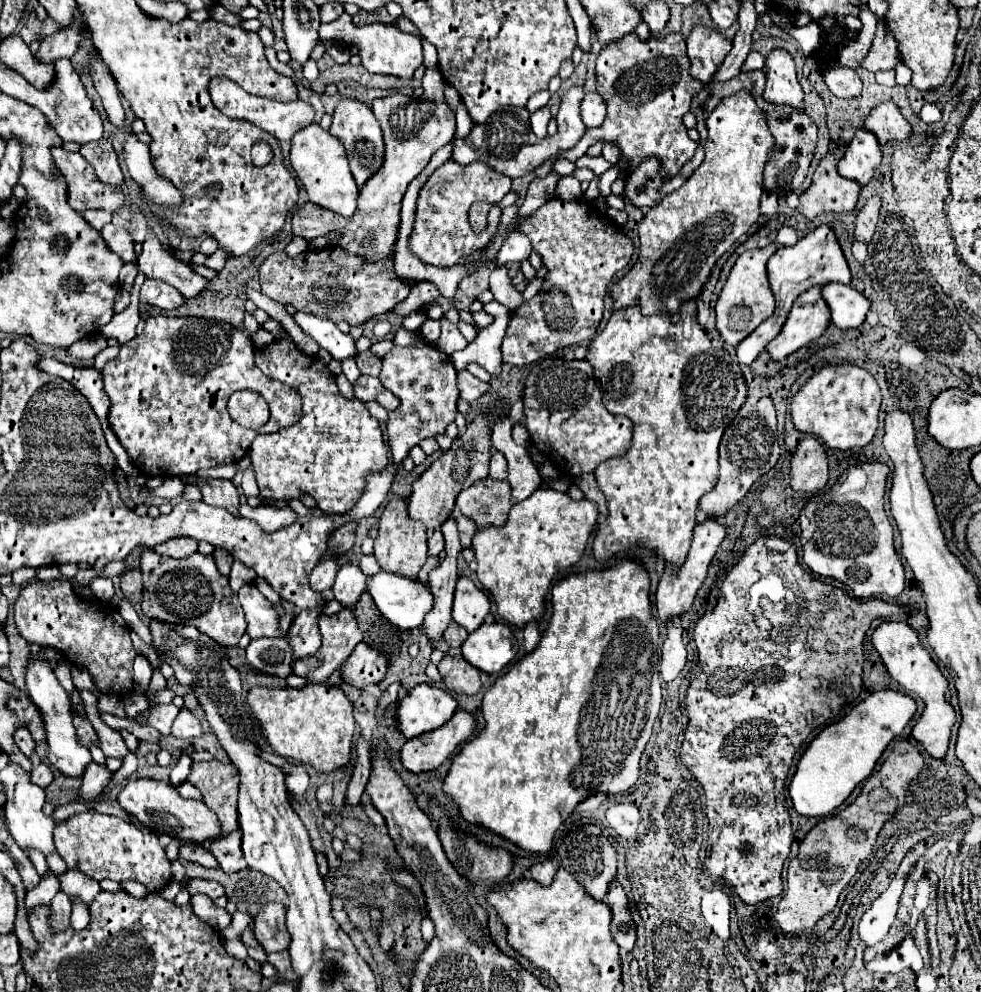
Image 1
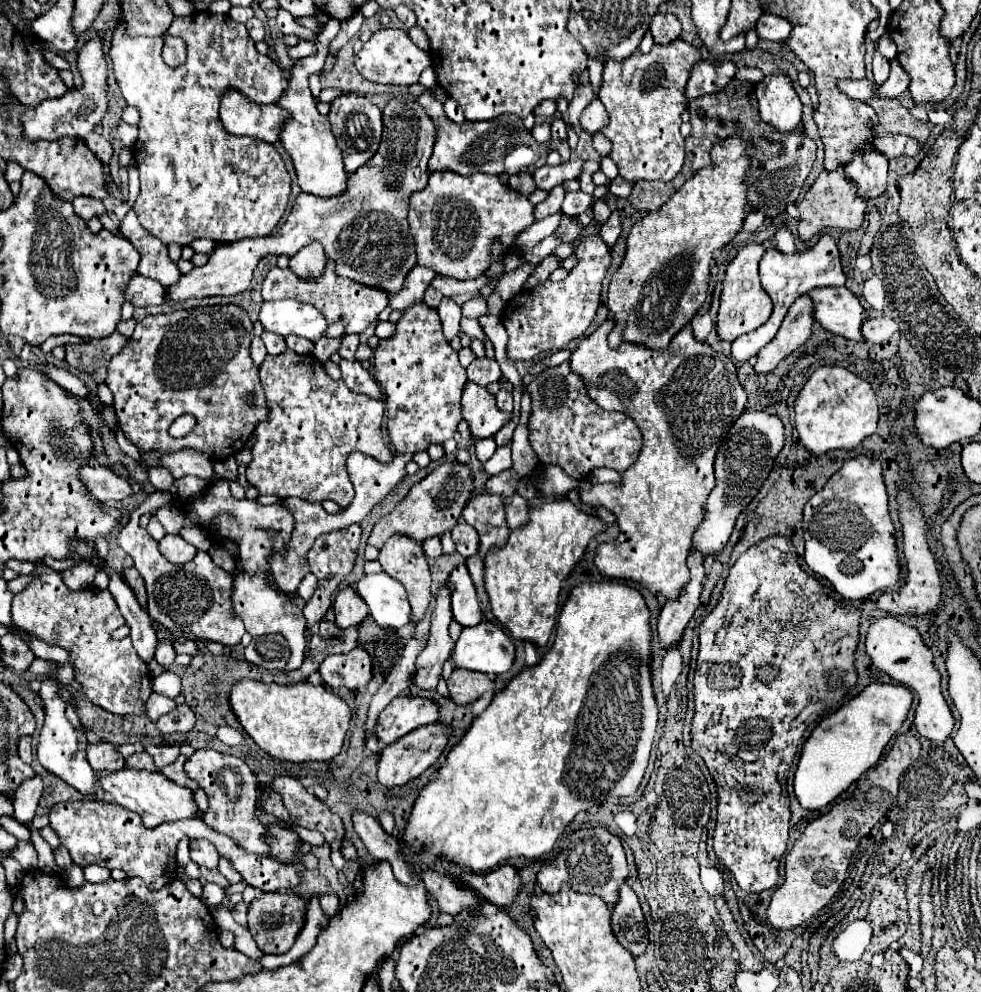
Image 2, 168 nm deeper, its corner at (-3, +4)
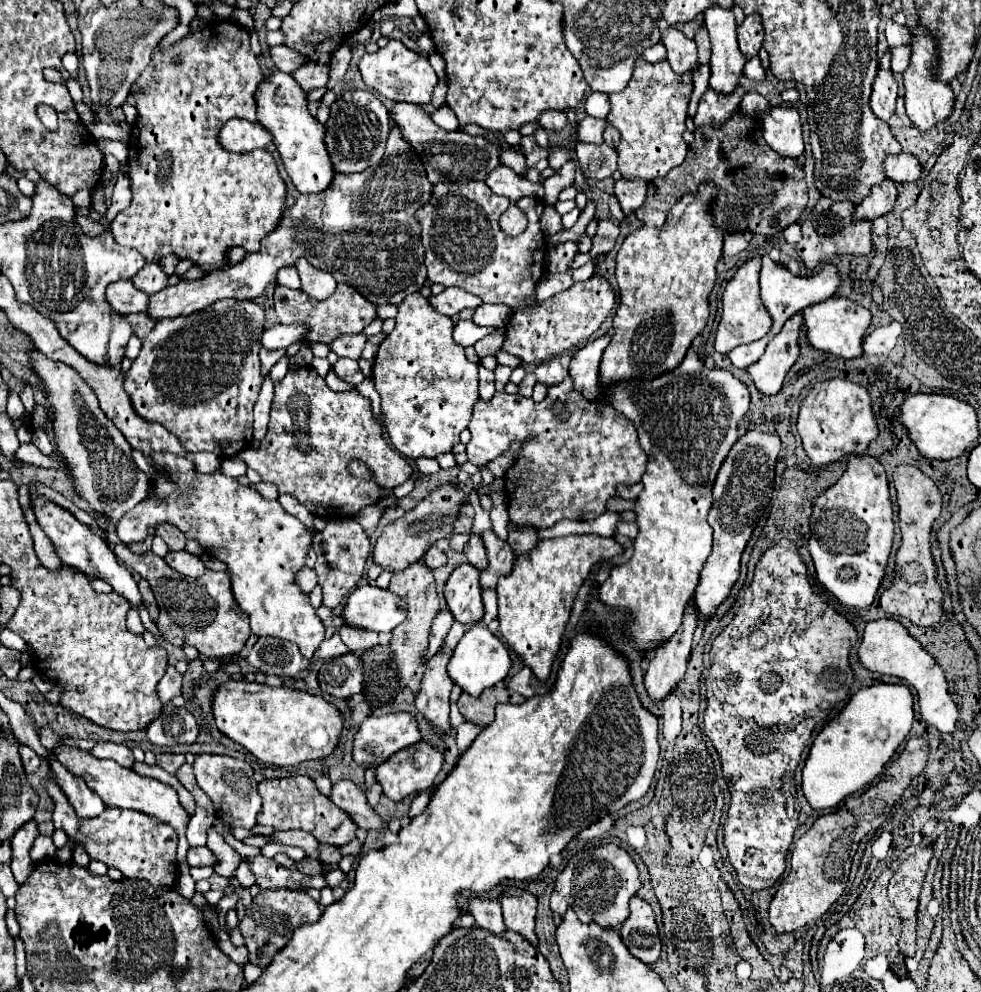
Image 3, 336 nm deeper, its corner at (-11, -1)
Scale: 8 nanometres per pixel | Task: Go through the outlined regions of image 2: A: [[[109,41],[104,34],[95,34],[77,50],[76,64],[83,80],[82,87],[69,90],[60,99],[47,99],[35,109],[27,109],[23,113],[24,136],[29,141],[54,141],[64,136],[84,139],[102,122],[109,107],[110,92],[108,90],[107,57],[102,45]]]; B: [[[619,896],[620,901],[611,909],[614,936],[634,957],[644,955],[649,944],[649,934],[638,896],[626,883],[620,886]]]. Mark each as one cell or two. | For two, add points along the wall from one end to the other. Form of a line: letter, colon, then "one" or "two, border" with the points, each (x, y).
A: one
B: one

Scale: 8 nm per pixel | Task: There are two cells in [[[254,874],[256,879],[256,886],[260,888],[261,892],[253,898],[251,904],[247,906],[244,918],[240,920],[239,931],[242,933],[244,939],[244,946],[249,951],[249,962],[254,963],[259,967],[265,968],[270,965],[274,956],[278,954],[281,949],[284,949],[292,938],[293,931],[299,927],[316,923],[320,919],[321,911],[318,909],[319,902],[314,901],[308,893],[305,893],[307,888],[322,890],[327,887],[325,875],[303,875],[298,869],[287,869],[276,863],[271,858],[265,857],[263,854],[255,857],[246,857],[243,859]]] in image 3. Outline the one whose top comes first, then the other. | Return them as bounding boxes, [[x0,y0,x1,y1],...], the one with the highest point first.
[[243,854,327,891],[239,890,321,968]]

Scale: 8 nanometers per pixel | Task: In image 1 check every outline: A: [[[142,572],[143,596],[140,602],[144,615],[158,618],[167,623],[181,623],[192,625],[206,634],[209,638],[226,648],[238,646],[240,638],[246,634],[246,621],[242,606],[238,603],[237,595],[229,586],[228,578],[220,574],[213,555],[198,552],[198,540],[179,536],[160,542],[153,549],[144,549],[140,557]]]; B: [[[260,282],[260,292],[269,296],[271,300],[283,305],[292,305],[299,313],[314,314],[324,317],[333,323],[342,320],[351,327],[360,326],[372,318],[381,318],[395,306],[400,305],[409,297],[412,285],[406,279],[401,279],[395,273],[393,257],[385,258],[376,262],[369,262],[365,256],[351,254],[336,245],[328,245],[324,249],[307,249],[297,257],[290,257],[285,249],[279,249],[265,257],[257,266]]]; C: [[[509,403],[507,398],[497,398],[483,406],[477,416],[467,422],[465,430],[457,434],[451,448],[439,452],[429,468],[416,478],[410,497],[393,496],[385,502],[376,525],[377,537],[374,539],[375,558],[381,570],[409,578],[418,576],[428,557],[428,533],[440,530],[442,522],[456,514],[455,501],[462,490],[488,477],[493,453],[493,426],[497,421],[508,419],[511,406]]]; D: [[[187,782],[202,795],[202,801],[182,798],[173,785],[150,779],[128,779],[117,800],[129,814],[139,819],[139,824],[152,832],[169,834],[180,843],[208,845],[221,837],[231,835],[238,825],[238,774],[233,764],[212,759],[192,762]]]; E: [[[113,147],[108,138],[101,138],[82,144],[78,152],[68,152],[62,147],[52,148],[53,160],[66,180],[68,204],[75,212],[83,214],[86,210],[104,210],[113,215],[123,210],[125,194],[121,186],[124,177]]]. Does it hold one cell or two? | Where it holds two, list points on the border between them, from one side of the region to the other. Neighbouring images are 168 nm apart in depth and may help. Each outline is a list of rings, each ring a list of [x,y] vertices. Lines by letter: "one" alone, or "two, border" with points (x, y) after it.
A: two, border (151, 549), (166, 556), (180, 558), (197, 551)
B: one
C: two, border (407, 498), (408, 513), (429, 531)
D: two, border (201, 801), (214, 812), (220, 824), (222, 836)
E: two, border (78, 151), (101, 181), (120, 189)

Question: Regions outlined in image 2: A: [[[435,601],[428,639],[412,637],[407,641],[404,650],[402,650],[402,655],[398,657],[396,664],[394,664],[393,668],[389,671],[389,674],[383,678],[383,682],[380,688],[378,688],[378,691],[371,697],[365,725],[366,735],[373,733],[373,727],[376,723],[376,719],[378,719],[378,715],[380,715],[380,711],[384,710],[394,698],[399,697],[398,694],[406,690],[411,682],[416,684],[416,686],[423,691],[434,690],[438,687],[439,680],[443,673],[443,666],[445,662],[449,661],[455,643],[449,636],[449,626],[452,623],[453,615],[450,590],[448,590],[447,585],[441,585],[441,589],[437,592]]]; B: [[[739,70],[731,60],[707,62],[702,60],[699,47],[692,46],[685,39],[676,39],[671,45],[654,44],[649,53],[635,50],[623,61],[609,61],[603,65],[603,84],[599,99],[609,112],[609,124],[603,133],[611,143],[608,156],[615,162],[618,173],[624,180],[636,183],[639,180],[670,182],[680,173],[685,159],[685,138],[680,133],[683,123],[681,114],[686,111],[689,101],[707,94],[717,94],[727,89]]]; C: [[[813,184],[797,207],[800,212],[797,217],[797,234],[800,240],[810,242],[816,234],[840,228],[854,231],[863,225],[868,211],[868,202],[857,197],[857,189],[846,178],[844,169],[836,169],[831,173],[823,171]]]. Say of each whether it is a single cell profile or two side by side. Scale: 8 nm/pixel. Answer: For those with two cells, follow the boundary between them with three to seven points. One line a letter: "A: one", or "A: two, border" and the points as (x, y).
A: two, border (427, 639), (426, 645), (419, 652), (414, 662), (413, 681)
B: two, border (701, 59), (691, 68), (684, 86), (684, 96), (689, 100)
C: one

